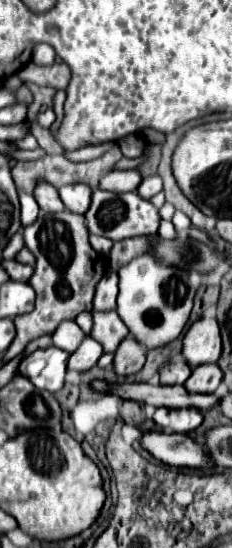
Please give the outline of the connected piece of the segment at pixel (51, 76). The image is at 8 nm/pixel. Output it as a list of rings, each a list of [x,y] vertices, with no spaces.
[[[34,62],[26,64],[18,72],[17,75],[25,84],[34,82],[40,86],[52,86],[56,90],[64,90],[70,84],[70,68],[64,62],[56,62],[52,66],[36,66]]]

